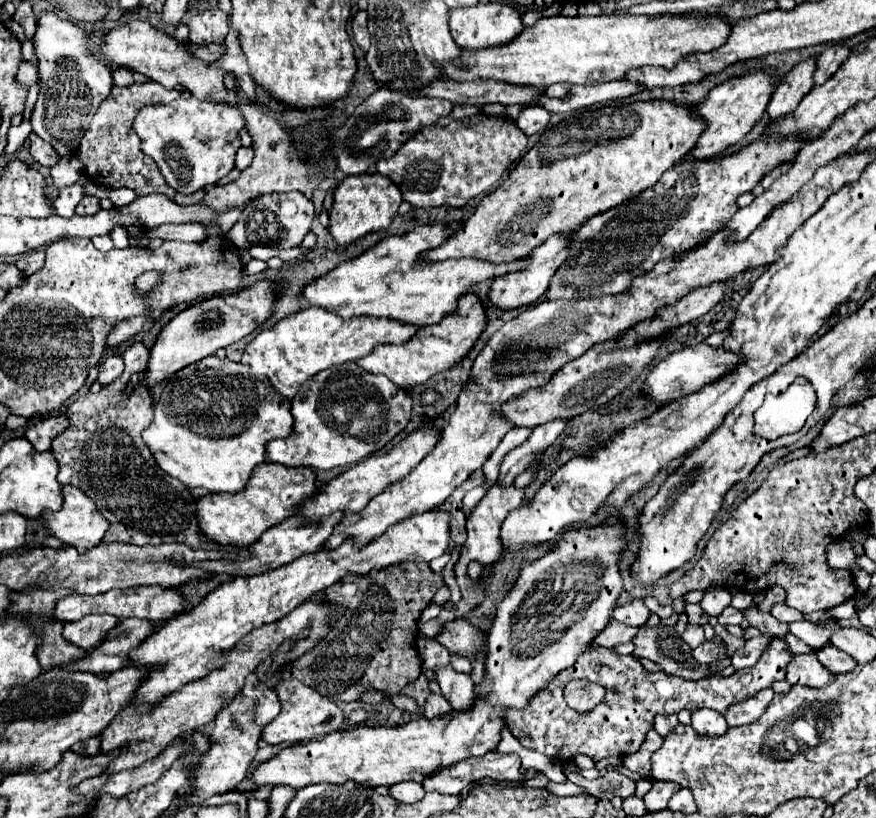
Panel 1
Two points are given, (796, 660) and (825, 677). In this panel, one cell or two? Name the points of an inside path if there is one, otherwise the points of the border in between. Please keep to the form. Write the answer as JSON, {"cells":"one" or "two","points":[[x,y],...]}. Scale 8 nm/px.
{"cells":"one","points":[[810,670]]}

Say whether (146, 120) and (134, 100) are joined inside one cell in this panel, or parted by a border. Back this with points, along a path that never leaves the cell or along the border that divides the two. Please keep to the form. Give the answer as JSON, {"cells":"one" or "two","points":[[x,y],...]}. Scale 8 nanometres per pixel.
{"cells":"two","points":[[161,173],[155,161],[141,151],[140,139],[137,133],[135,133],[132,124],[137,113],[142,108],[174,101],[181,96],[182,90]]}

